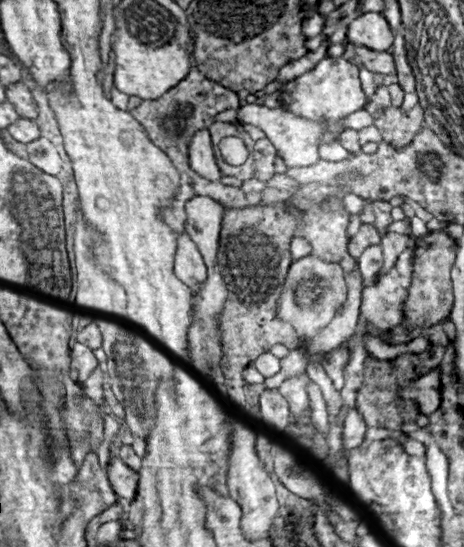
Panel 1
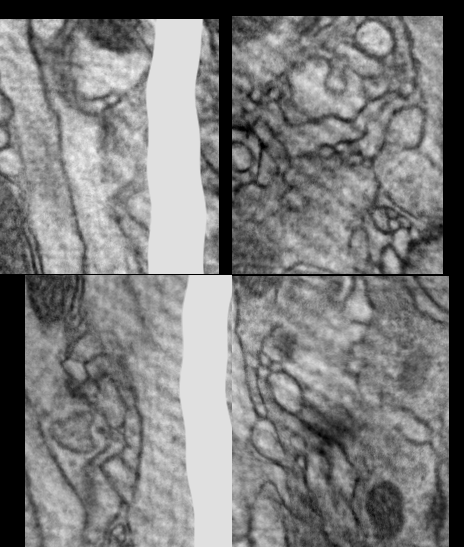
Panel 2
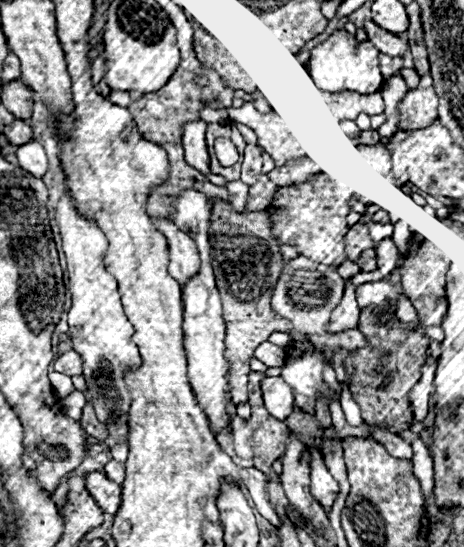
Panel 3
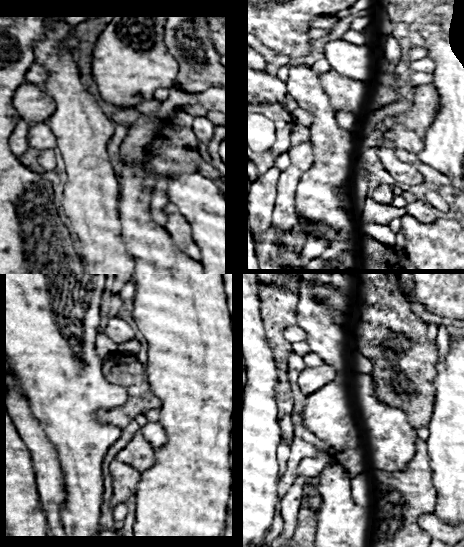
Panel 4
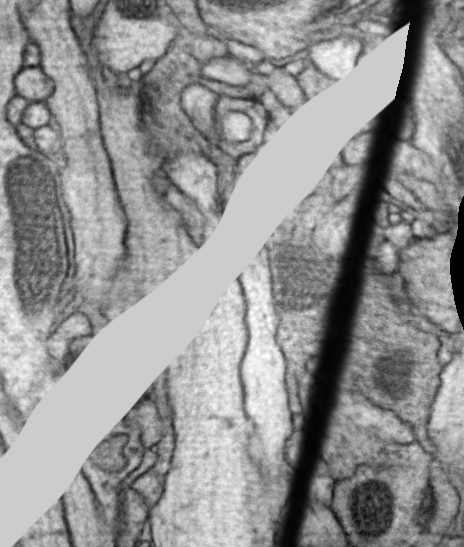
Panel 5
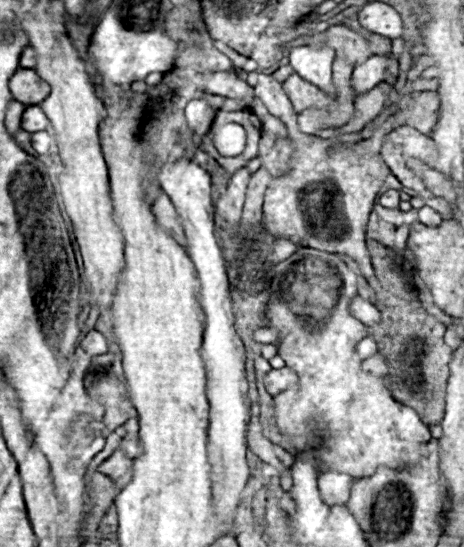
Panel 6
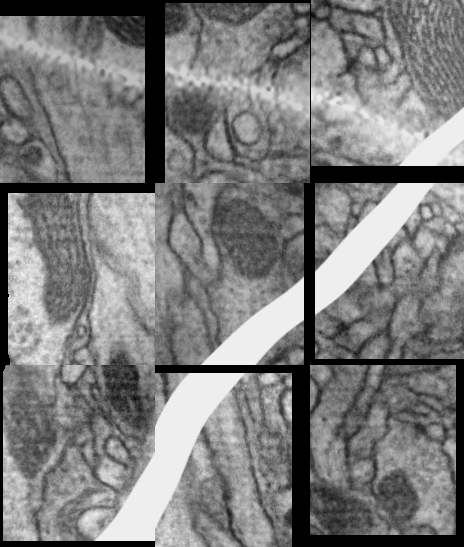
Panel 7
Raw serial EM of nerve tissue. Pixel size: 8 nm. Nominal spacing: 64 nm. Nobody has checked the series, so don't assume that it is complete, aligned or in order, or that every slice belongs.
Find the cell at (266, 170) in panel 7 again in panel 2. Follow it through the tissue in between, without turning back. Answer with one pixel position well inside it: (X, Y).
(249, 195)

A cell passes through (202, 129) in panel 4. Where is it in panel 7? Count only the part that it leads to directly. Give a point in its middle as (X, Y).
(218, 144)

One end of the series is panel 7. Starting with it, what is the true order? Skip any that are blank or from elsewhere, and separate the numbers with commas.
7, 1, 3, 2, 5, 6, 4

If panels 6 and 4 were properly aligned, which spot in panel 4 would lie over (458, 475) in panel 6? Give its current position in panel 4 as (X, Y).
(451, 474)

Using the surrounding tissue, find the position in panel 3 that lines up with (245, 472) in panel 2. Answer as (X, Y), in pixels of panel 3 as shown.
(222, 476)

